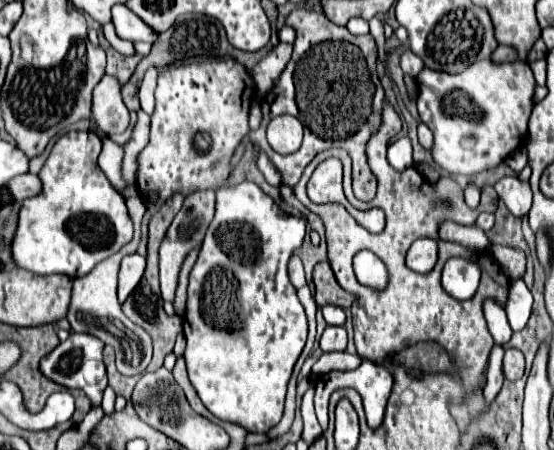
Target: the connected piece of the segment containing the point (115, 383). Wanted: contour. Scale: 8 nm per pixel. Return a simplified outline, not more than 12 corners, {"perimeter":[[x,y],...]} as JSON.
{"perimeter":[[104,347],[104,365],[110,387],[130,401],[138,377],[116,371],[112,347]]}

